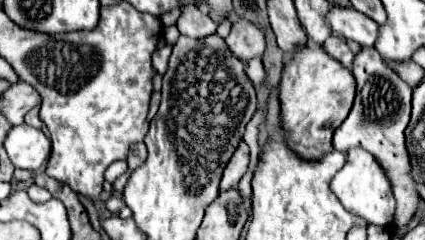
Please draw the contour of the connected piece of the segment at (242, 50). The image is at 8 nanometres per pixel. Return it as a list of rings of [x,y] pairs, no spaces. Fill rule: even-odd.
[[[238,18],[232,24],[232,32],[226,38],[226,42],[228,42],[228,48],[242,62],[248,62],[254,56],[260,56],[264,52],[264,48],[266,48],[264,32],[258,26],[254,26],[252,22],[244,20],[244,18]]]

